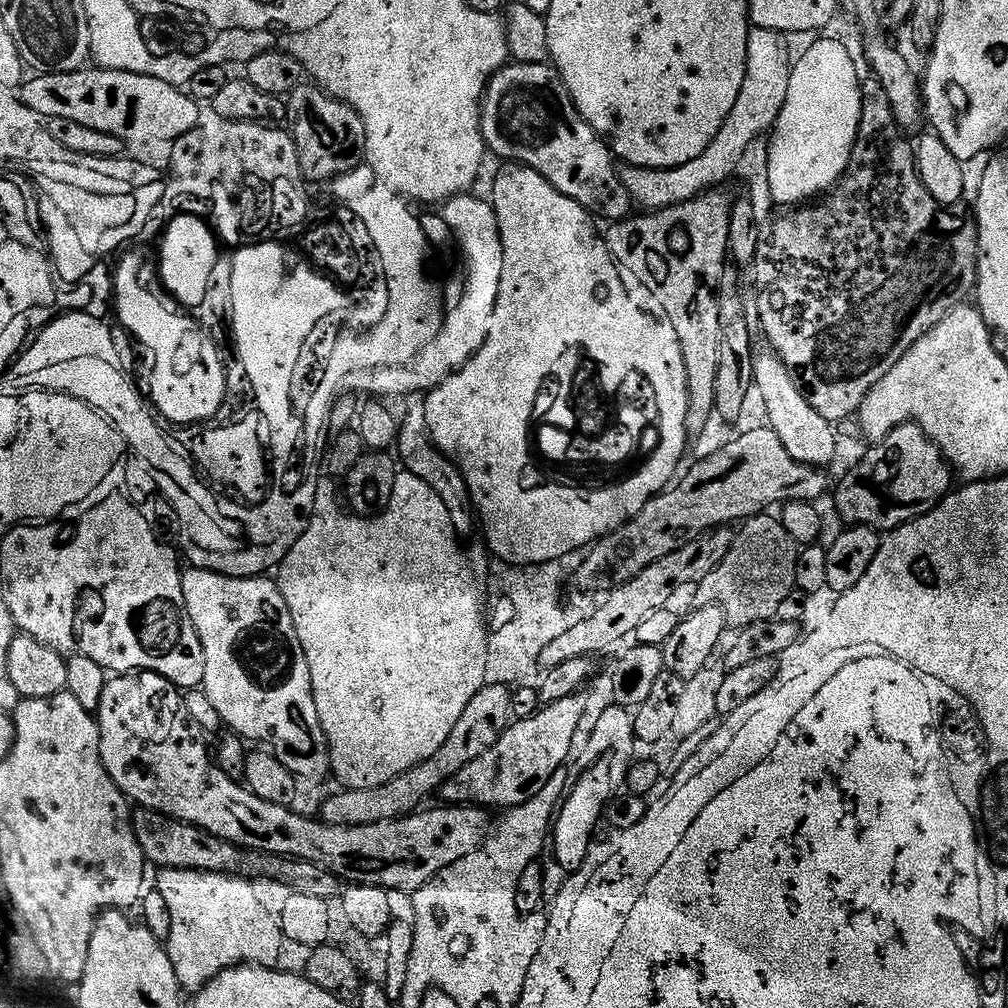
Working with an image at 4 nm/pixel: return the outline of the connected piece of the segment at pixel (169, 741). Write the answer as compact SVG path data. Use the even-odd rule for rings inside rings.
M143 670L113 675L102 690L98 709L100 757L112 781L133 805L141 809L157 812L183 824L191 824L218 839L235 844L241 850L253 848L269 857L305 860L332 872L341 881L369 884L393 893L415 894L444 868L471 852L480 851L489 839L489 813L479 806L439 806L433 812L417 810L399 820L366 826L334 826L316 818L311 820L308 816L299 816L291 812L291 807L283 804L266 802L248 791L243 783L232 781L216 767L210 748L200 741L199 734L188 725L188 712L180 696L181 689L172 685L166 677L157 672L148 676Z

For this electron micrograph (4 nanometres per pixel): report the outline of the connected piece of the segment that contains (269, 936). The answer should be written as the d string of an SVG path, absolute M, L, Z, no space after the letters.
M163 869L158 875L160 876L157 893L168 906L171 920L171 933L166 941L166 951L183 991L195 994L225 969L239 967L242 963L275 969L281 965L280 956L283 946L286 946L286 939L279 919L274 912L271 913L266 908L250 883L229 873L200 870Z

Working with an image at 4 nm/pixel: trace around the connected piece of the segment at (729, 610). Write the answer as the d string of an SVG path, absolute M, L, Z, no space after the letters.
M761 514L753 516L741 528L744 529L735 533L732 549L726 554L723 562L698 585L699 603L720 607L727 616L727 623L736 630L750 626L754 622L773 619L782 602L786 602L788 596L797 591L795 566L798 546L794 542L794 538L790 538L790 534L786 534L779 519L772 514Z

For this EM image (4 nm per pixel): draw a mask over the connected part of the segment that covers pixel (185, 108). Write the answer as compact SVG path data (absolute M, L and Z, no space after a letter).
M99 66L79 72L49 72L33 77L33 80L32 77L25 79L18 92L20 101L30 110L42 118L66 118L78 122L78 126L102 130L102 134L110 134L128 146L167 145L185 136L202 119L201 105L187 91L158 78L133 72L110 72Z

